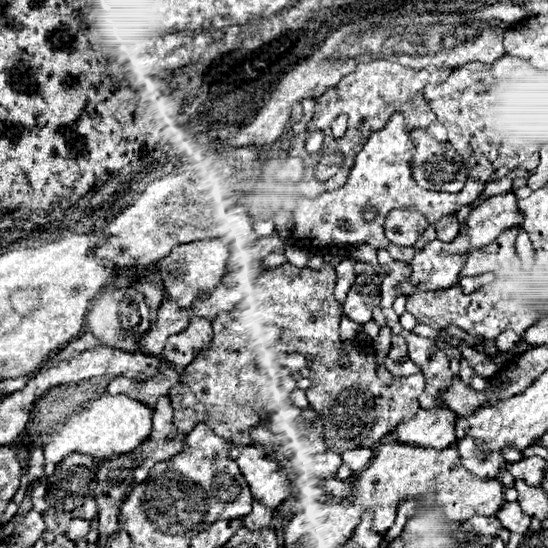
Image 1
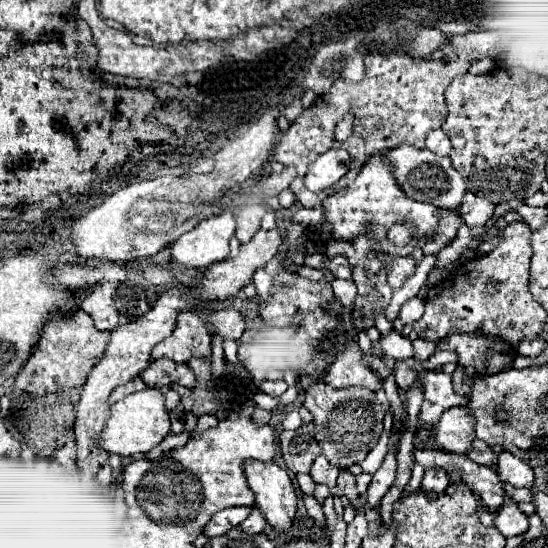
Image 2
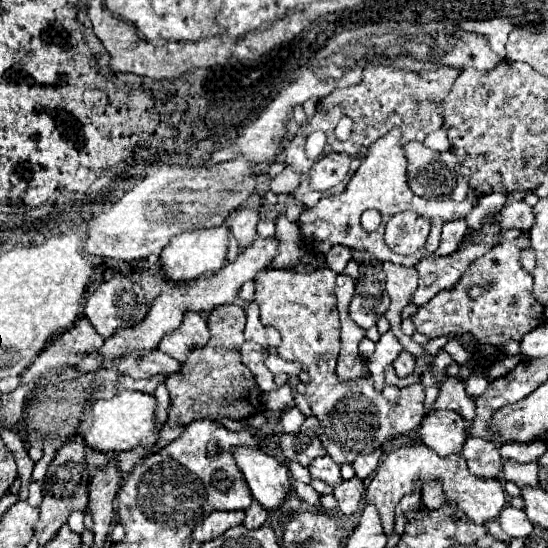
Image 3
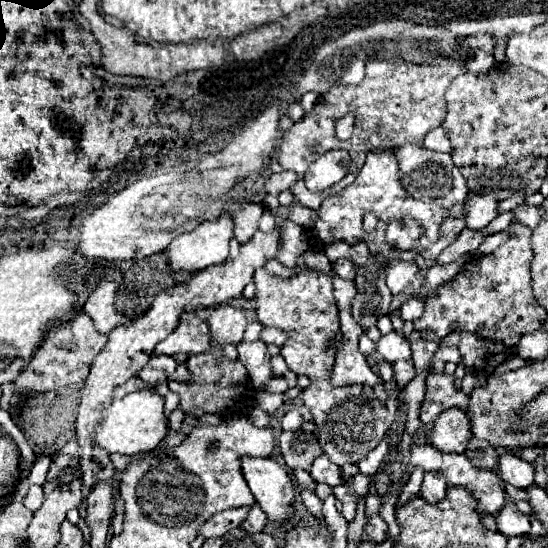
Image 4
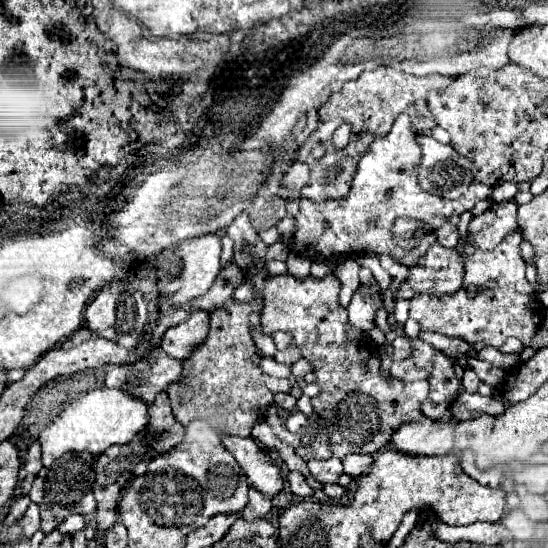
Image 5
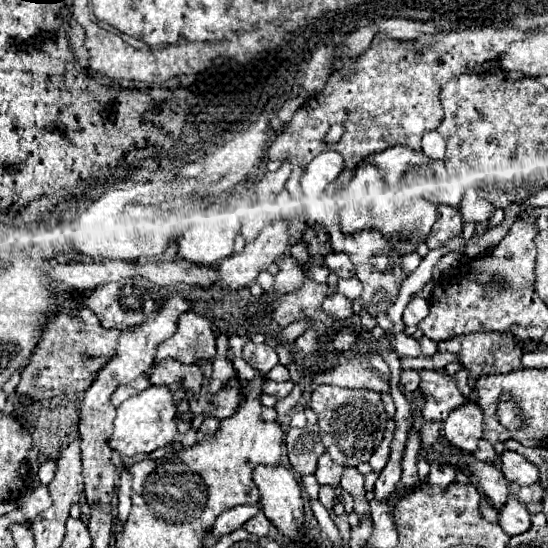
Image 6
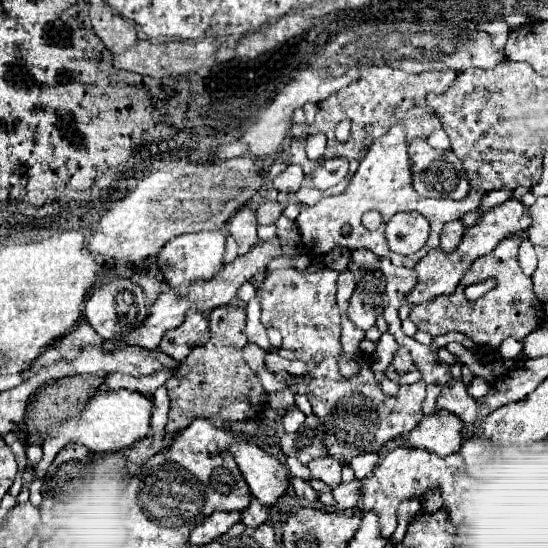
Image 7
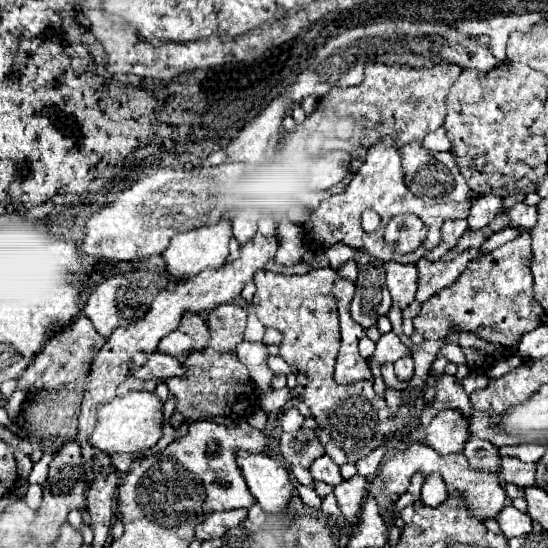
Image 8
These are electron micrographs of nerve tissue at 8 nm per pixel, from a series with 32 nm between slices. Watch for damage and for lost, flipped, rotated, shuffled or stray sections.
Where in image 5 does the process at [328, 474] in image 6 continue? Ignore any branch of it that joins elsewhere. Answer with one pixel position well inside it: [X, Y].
[328, 471]

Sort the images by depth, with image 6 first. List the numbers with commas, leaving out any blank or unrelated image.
6, 2, 4, 8, 3, 7, 1, 5

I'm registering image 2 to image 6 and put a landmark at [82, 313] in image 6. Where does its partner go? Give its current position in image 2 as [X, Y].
[77, 314]

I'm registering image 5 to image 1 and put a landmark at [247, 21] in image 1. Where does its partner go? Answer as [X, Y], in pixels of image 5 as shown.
[250, 27]

